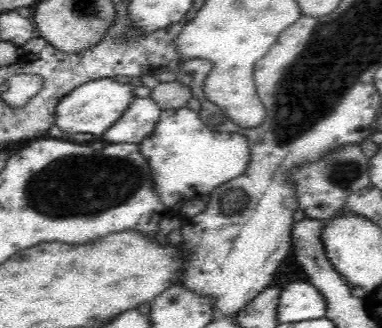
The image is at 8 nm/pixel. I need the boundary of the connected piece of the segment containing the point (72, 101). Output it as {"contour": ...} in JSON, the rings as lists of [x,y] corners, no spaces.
{"contour":[[[100,78],[83,83],[81,86],[63,96],[56,106],[55,125],[67,134],[102,134],[121,118],[127,106],[136,98],[133,87],[126,80],[116,78]]]}

